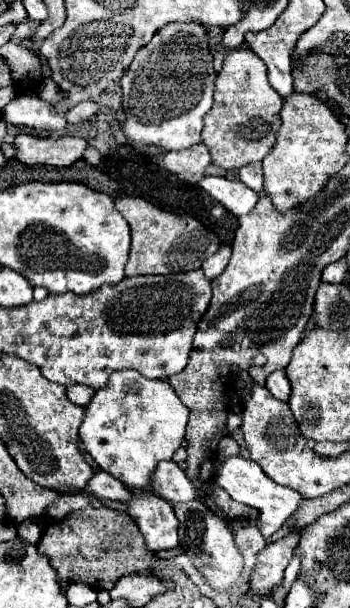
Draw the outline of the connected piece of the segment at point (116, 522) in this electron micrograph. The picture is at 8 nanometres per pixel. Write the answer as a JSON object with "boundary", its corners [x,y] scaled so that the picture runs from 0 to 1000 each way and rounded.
{"boundary":[[[251,832],[206,842],[177,859],[149,859],[120,875],[103,901],[143,918],[171,957],[234,957],[269,970],[320,970],[354,944],[411,944],[451,921],[446,908],[417,898],[389,859],[360,842],[337,842],[309,832]]]}

